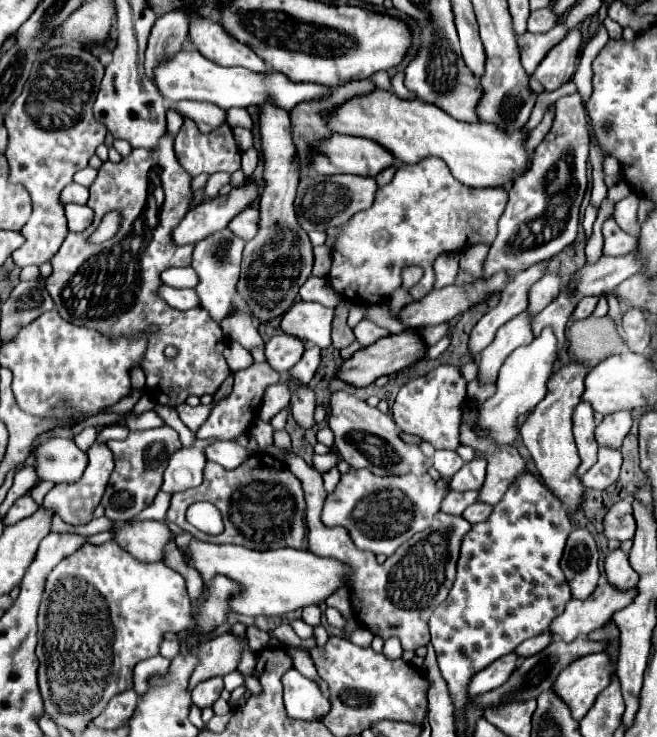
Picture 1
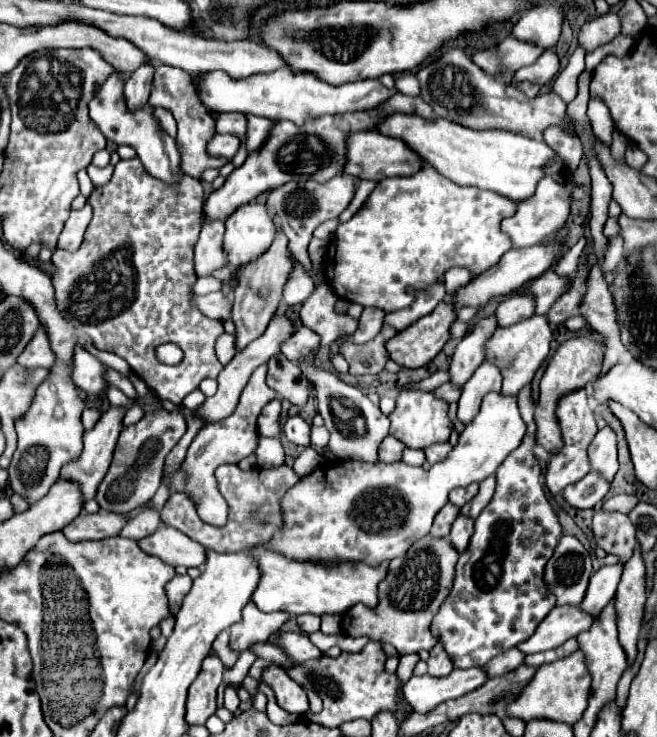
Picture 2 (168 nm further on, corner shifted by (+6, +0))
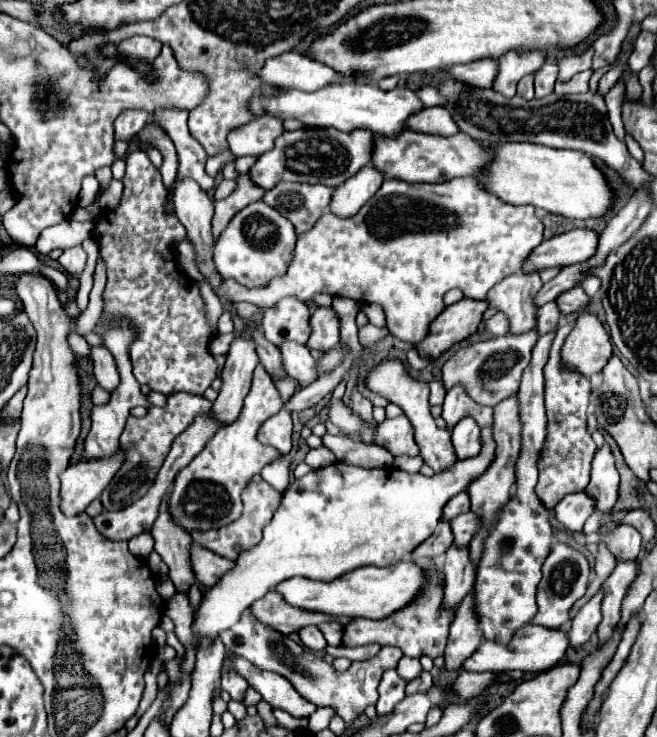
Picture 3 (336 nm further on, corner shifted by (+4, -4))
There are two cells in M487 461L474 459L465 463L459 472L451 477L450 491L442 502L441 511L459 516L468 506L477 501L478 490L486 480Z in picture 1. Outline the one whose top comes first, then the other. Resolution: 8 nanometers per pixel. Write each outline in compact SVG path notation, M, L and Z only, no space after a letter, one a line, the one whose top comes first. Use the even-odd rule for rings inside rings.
M474 459L465 463L461 470L449 479L450 491L457 493L478 491L485 483L486 467L487 461L483 459Z
M449 491L447 497L442 502L441 511L454 516L462 515L468 506L471 506L471 504L477 501L477 497L478 491L467 491L463 493Z

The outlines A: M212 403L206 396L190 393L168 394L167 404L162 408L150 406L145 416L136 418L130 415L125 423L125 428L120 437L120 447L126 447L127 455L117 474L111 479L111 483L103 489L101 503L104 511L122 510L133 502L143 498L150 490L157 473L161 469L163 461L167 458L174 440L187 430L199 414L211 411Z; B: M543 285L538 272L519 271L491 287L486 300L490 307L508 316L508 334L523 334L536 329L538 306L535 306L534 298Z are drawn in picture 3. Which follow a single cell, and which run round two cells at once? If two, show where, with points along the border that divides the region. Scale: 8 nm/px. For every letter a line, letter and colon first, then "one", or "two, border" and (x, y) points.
A: one
B: one

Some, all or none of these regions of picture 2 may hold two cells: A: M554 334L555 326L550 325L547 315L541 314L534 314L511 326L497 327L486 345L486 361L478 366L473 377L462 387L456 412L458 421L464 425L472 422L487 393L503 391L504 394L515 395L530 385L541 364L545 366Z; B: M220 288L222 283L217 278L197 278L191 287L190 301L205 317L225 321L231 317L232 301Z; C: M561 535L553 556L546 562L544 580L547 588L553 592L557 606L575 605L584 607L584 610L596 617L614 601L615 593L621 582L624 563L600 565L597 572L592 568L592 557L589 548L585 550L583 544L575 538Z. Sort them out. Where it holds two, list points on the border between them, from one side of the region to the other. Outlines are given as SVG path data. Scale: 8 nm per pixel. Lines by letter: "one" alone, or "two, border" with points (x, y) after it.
A: two, border (486, 361), (494, 361), (500, 367), (502, 390)
B: two, border (219, 291), (205, 293), (192, 294)
C: two, border (594, 572), (589, 577), (580, 605)

